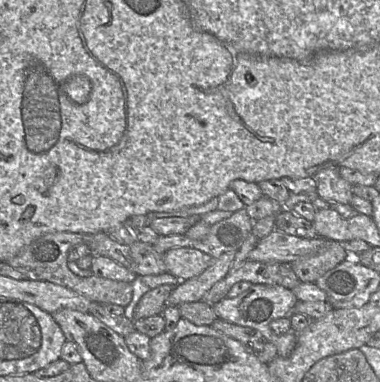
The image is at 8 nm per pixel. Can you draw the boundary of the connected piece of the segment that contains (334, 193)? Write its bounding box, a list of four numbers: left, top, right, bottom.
[314,166,353,204]

